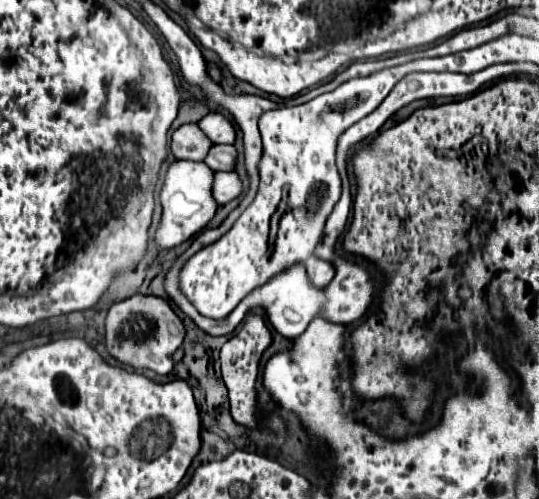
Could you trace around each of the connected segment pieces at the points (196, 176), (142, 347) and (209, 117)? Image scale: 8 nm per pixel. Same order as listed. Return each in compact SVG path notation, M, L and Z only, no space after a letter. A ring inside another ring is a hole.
M176 160L168 166L164 184L160 190L162 218L156 230L156 238L154 238L154 244L158 250L168 250L186 242L192 234L200 232L212 220L218 208L218 204L212 198L212 174L214 172L204 162Z
M134 294L122 302L112 304L106 316L106 350L122 364L140 370L152 370L156 374L168 374L174 366L174 352L184 340L184 324L172 310L172 306L158 296Z
M218 112L206 114L198 126L202 128L202 132L212 140L212 144L234 144L236 140L236 132L234 126L230 124L228 118L224 118Z

